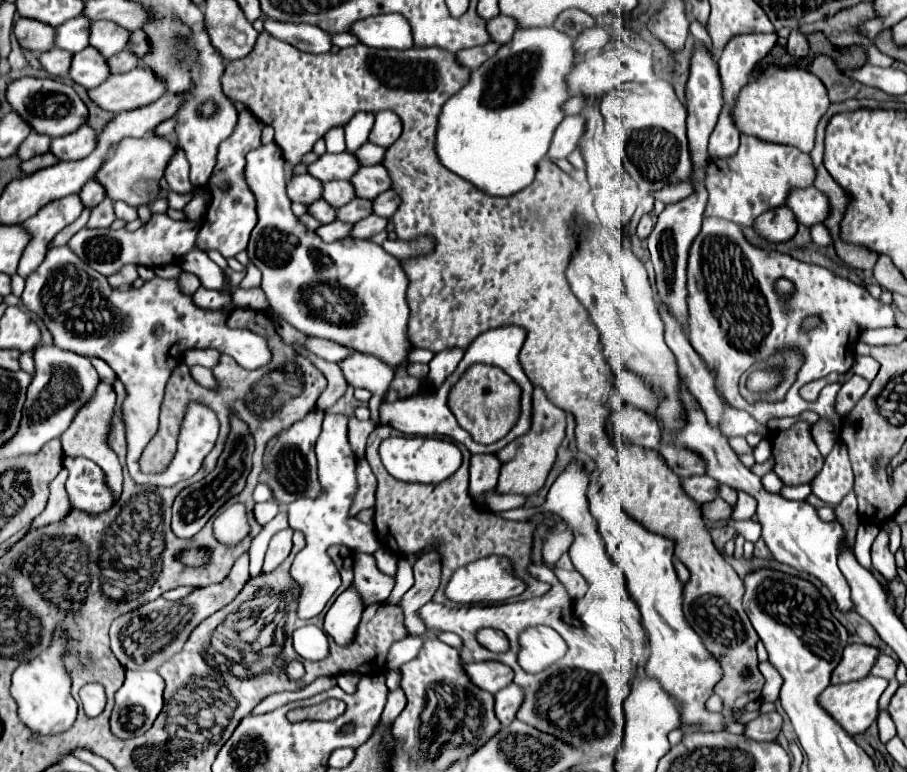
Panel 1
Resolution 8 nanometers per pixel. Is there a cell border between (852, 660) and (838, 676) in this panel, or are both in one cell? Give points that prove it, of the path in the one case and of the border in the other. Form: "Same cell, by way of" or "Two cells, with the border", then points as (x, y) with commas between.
Same cell, by way of (844, 668)

